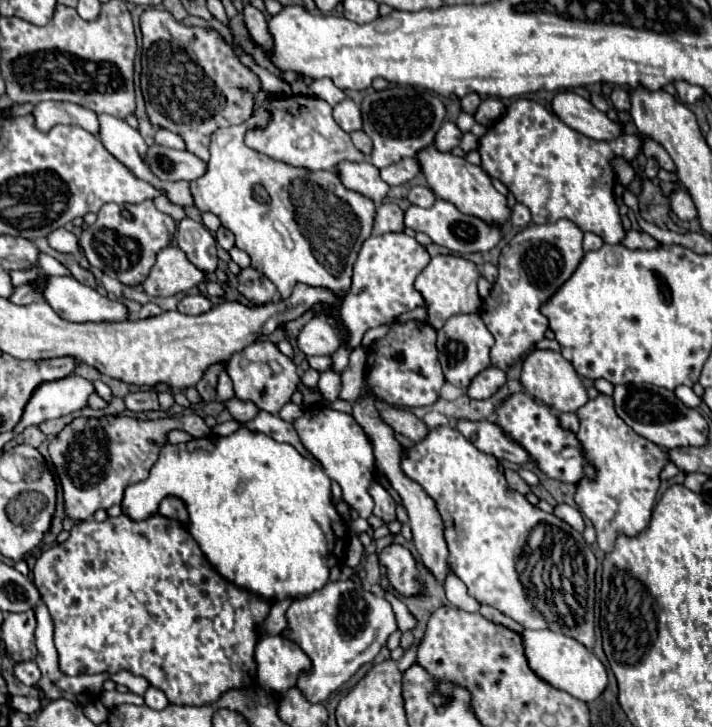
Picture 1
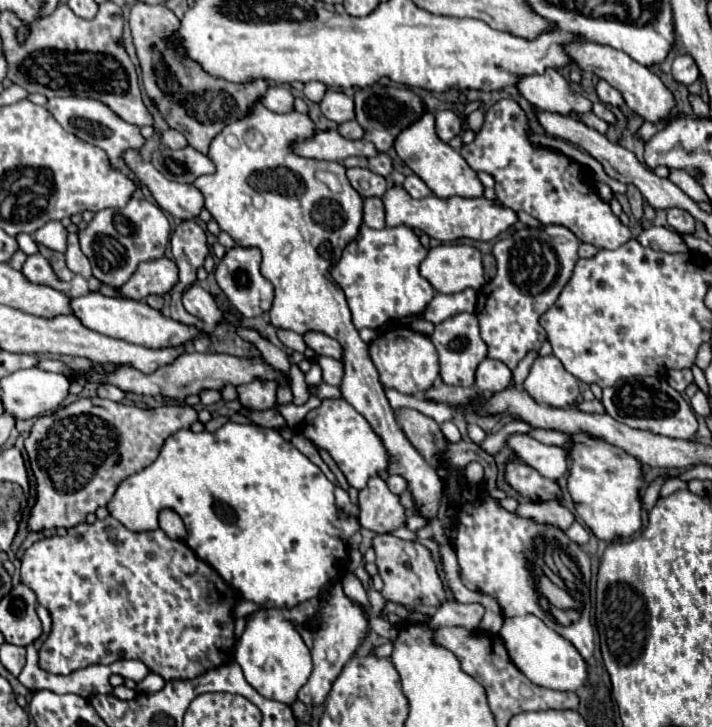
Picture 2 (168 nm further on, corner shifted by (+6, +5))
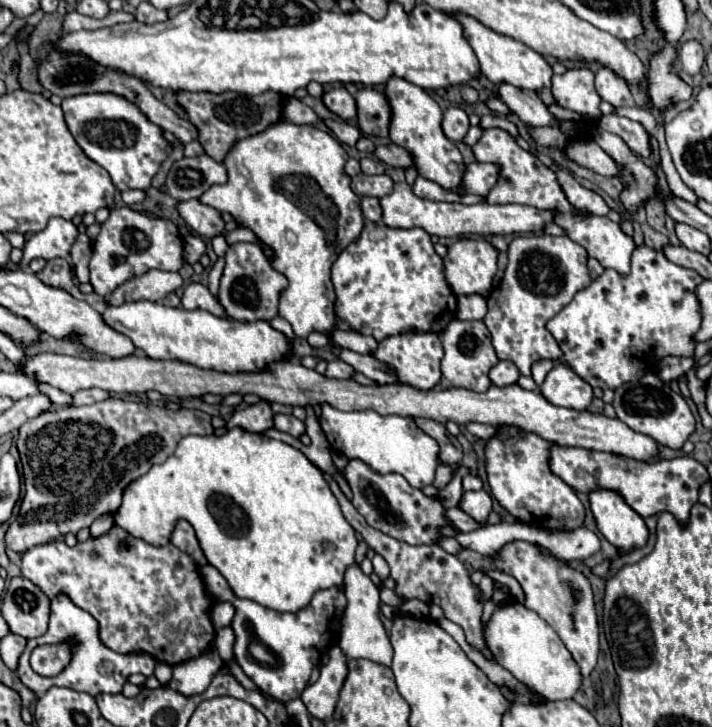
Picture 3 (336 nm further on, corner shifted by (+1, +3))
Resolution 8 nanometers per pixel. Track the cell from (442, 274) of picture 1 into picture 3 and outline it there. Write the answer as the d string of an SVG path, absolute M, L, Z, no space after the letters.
M462 238L448 246L448 254L444 256L444 278L454 294L480 294L488 296L492 288L492 278L496 274L496 256L498 252L486 240L470 240Z

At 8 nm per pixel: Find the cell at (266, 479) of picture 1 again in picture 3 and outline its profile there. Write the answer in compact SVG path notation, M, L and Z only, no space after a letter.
M232 428L228 430L226 434L222 436L216 436L216 434L210 434L210 436L184 436L180 442L178 442L178 448L174 450L174 454L164 462L164 464L158 464L158 466L152 466L144 476L140 476L138 480L134 480L126 490L124 490L124 496L122 496L122 504L120 508L114 512L114 522L118 526L122 526L126 532L130 532L134 538L142 538L144 542L148 544L154 544L154 546L162 546L170 540L170 532L174 530L174 524L176 520L188 520L194 530L196 530L196 536L198 536L198 542L204 550L204 556L208 560L208 564L212 564L230 584L232 592L238 596L238 598L246 598L246 600L252 600L252 602L258 602L260 606L266 606L266 608L274 608L278 612L298 612L302 608L306 608L306 604L310 604L312 596L318 592L318 590L326 590L326 588L342 588L344 584L344 574L346 570L354 564L354 552L356 552L356 546L358 546L358 540L356 540L356 530L350 526L350 522L342 516L342 510L338 506L338 500L336 496L332 494L328 482L324 480L324 474L318 466L314 466L298 448L286 444L286 442L280 442L280 440L272 440L264 434L256 434L256 432L248 432L244 428Z

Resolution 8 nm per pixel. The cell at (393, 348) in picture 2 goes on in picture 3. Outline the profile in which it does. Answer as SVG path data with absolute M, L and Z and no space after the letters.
M398 334L398 336L388 336L378 344L378 350L374 356L384 362L386 366L392 368L396 382L414 386L418 390L430 390L434 388L442 374L440 374L440 360L444 356L442 342L438 334Z

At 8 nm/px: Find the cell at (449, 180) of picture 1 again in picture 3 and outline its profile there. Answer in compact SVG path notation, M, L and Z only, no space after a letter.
M390 78L386 82L384 92L386 92L386 98L390 100L390 106L394 108L394 116L390 122L390 140L412 156L412 162L414 162L414 168L418 170L418 174L440 184L444 190L464 196L466 190L462 188L462 178L464 178L466 164L464 164L462 154L456 148L456 144L450 142L442 132L442 126L440 126L442 110L436 104L436 100L432 96L428 96L426 90L418 88L416 84L410 84L408 80L402 80L402 78Z

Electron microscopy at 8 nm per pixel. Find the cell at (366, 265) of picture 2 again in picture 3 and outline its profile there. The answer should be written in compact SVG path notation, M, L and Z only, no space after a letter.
M366 222L360 238L334 262L332 282L338 296L338 318L376 340L408 332L410 328L440 334L456 312L456 296L452 310L454 292L444 282L442 258L434 252L430 236L422 228L400 230Z

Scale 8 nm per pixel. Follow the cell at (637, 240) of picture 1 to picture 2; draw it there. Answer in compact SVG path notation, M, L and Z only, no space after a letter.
M651 226L651 228L645 228L637 240L643 244L643 246L649 246L653 250L661 250L661 252L667 252L667 254L679 254L679 252L689 252L687 244L683 242L681 234L677 234L675 230L669 230L669 228L657 228L657 226Z

